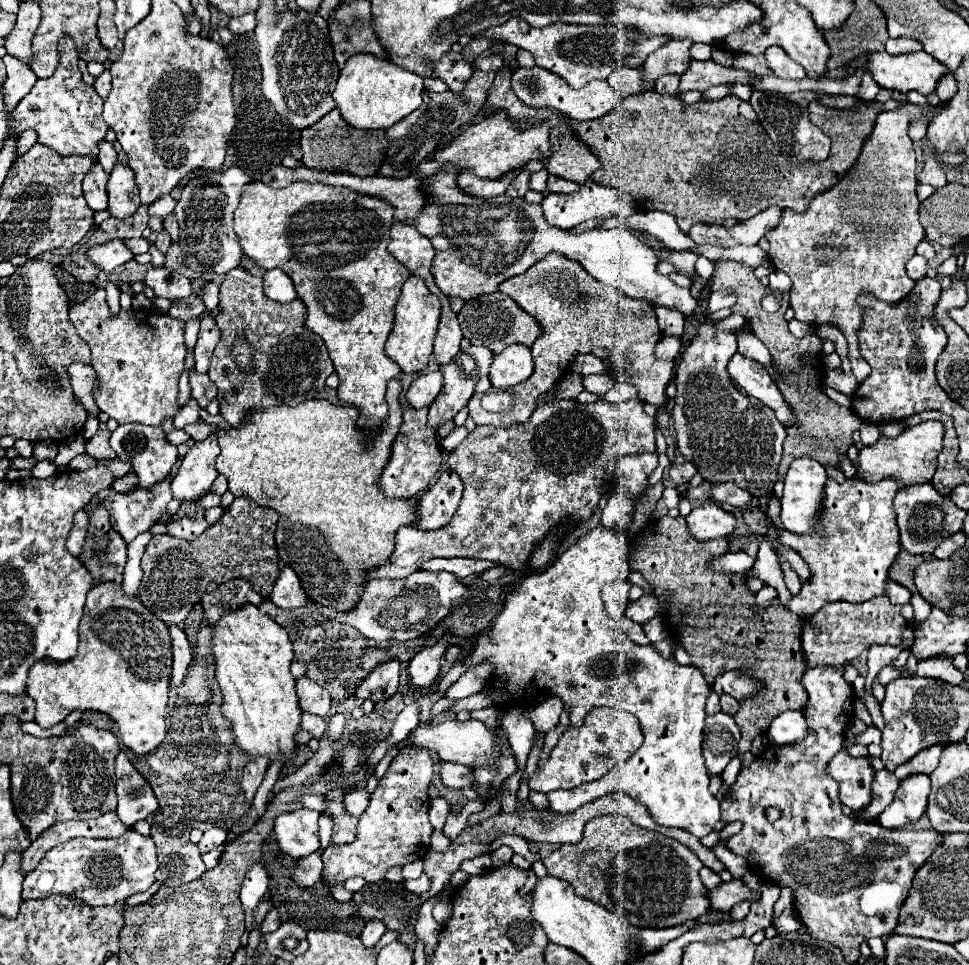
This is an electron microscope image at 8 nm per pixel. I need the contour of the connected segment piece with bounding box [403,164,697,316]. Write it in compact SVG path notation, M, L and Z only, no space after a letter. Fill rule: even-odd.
M443 164L433 176L421 178L425 192L425 204L415 220L403 220L413 224L423 236L427 236L435 248L433 276L441 292L449 298L459 296L463 300L495 292L497 286L511 276L527 272L535 262L551 252L563 254L569 260L579 262L599 282L623 290L631 298L645 298L654 307L658 304L691 316L697 302L689 288L675 286L669 276L655 272L657 256L627 228L591 228L581 234L571 230L559 230L545 222L541 206L529 204L523 198L497 196L477 198L461 192L457 184L457 168ZM497 214L507 214L507 220L497 220Z

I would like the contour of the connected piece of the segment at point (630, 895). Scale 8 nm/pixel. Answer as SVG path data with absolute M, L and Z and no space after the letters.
M607 814L585 824L581 842L563 844L545 860L551 876L567 880L575 892L639 928L669 928L695 922L711 908L701 884L701 860L679 840L637 828L629 818Z

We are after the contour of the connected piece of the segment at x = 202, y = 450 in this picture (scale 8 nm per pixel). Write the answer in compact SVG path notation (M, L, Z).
M211 434L205 442L195 444L183 458L177 476L171 482L173 496L179 502L193 502L207 494L219 476L215 470L215 456L219 454L217 438Z

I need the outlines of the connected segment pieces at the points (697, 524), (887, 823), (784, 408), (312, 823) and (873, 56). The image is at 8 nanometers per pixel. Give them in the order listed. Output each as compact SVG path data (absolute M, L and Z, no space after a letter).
M717 504L699 506L687 516L687 528L699 542L713 540L717 536L727 536L735 530L735 524L735 518Z
M927 774L907 776L905 780L901 780L897 796L893 798L893 804L889 804L885 812L881 812L879 824L883 828L903 828L917 822L919 816L925 812L929 790L931 780Z
M733 354L731 362L727 366L727 372L729 372L731 380L735 380L735 384L739 388L743 388L749 396L761 400L763 404L769 404L769 408L775 410L775 414L783 426L795 422L777 384L773 382L773 378L769 376L769 372L765 370L763 364L757 364L755 360L745 358L743 354Z
M305 808L279 814L273 832L281 852L291 858L303 858L315 852L319 848L317 820L319 812Z
M871 52L867 68L881 88L903 92L917 90L921 94L933 92L937 80L945 72L949 72L927 52L909 52L901 56L889 56L887 52Z

